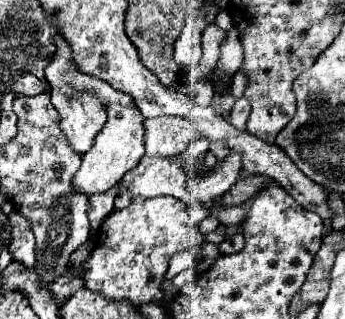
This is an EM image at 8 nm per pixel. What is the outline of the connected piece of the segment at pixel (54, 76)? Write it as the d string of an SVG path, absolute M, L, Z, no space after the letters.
M55 35L55 45L57 45L57 53L51 61L51 65L45 69L45 75L47 75L47 81L51 85L51 101L53 101L53 107L57 109L61 121L61 131L65 133L65 139L69 141L69 147L71 149L77 149L77 155L85 155L91 147L93 147L93 139L95 135L103 129L105 125L105 109L99 105L97 97L93 93L83 93L79 95L77 91L69 89L67 87L67 75L69 73L77 73L75 65L73 65L73 59L71 59L71 49L67 45L67 41L63 41L61 35Z

